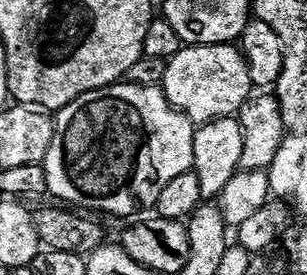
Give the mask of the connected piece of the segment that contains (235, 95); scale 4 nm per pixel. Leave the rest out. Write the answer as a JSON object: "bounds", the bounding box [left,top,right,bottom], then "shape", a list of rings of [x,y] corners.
{"bounds":[161,44,251,123],"shape":[[[236,44],[185,45],[165,62],[161,90],[180,113],[200,123],[216,117],[232,117],[251,96],[249,68],[245,54]]]}

